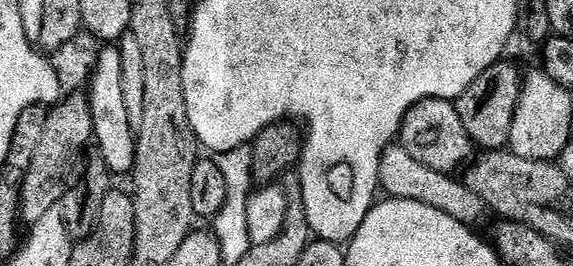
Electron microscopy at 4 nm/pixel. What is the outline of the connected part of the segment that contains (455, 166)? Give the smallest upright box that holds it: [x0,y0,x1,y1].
[399,99,475,175]

